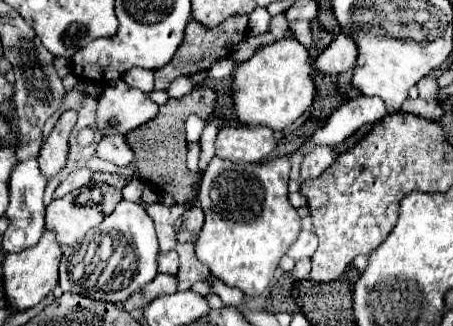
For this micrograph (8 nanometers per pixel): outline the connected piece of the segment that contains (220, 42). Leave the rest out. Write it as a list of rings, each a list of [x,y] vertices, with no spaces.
[[[231,16],[229,20],[213,28],[205,28],[205,24],[197,24],[197,20],[189,20],[185,30],[185,40],[177,50],[177,56],[173,56],[173,60],[165,68],[155,72],[155,90],[167,90],[177,76],[193,76],[201,70],[209,70],[213,62],[229,56],[245,36],[247,36],[247,16]]]

